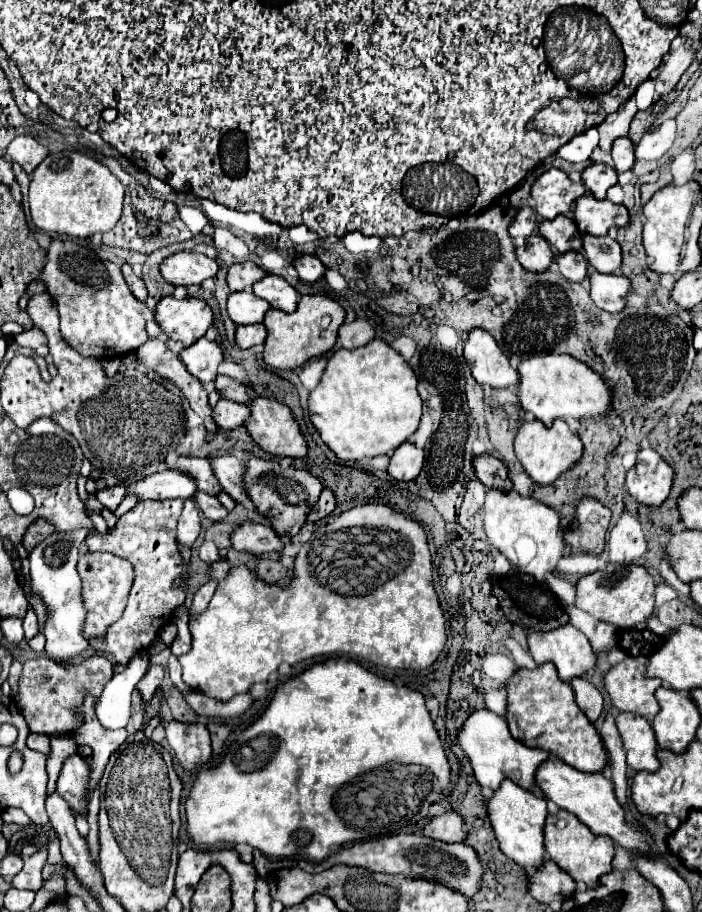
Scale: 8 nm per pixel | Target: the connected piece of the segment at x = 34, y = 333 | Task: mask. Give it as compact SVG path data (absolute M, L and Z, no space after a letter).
M30 328L30 330L24 330L22 334L16 336L16 344L20 346L28 346L32 348L38 356L48 356L48 346L46 346L46 336L44 332L40 332L40 328Z

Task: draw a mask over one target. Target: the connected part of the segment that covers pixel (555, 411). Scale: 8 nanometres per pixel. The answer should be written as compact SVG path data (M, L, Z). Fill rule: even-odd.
M568 354L530 356L518 366L518 398L522 408L544 424L566 418L600 418L612 410L612 388L588 364Z

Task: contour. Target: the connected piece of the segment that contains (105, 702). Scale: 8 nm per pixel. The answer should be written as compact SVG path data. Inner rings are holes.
M147 650L140 652L131 659L126 670L114 674L96 704L98 720L110 730L124 728L130 718L130 694L147 671L150 657Z

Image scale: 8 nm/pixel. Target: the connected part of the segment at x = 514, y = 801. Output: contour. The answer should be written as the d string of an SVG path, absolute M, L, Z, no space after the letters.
M504 780L502 786L488 800L488 814L494 826L500 850L522 868L538 870L546 862L544 854L544 822L548 816L546 800L534 792L518 788L514 782Z

